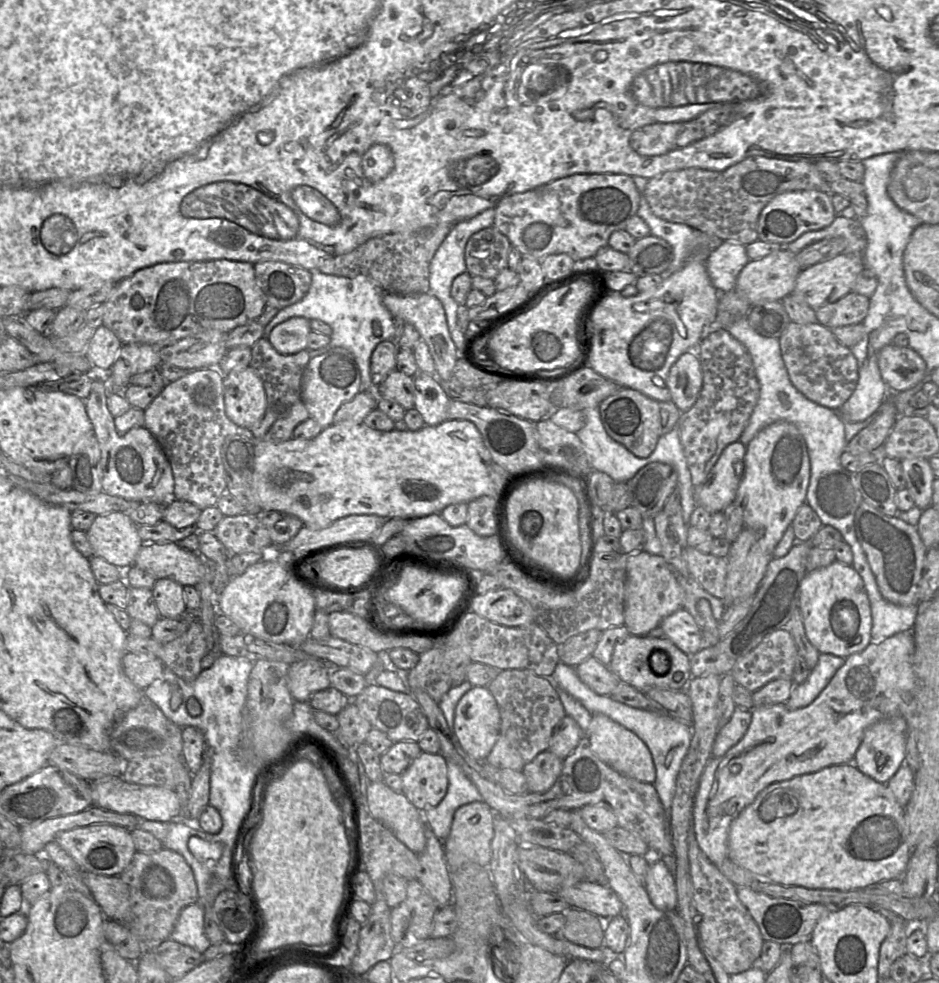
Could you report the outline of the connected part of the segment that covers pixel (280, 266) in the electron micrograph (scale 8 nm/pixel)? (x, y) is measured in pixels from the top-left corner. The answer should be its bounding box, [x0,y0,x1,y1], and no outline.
[253,261,312,310]

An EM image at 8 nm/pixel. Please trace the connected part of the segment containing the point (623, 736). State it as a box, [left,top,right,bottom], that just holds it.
[585,713,656,782]

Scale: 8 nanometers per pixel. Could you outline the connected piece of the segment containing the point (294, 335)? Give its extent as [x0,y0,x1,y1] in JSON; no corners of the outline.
[267,317,311,355]

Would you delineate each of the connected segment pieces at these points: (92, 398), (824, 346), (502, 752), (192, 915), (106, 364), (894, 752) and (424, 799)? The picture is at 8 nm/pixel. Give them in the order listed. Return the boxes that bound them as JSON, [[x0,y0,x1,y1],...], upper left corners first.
[[84,379,175,505],[779,321,859,411],[485,669,566,771],[169,903,211,953],[84,325,122,370],[854,715,907,784],[402,752,448,811]]

